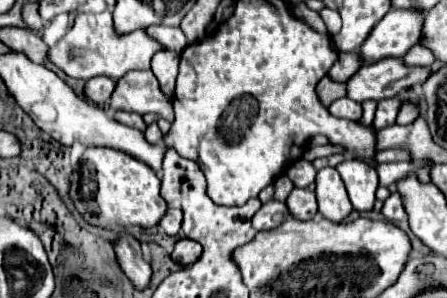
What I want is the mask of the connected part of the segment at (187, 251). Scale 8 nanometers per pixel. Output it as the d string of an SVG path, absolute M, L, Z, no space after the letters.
M180 238L174 246L174 252L172 252L172 260L182 264L182 266L188 266L192 264L194 260L198 260L198 256L202 254L202 246L190 238Z

